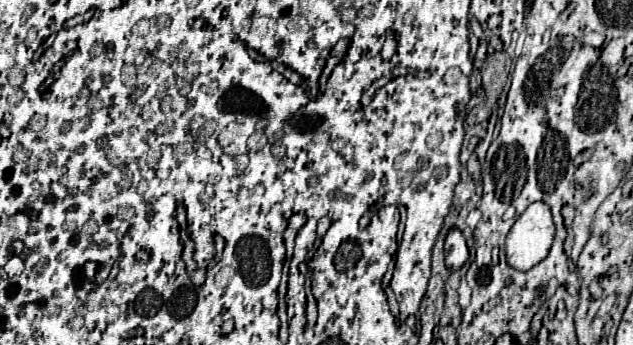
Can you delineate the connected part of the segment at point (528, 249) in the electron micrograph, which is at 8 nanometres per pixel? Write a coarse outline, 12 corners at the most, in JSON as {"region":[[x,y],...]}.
{"region":[[533,202],[507,234],[507,262],[531,270],[549,254],[555,224]]}

